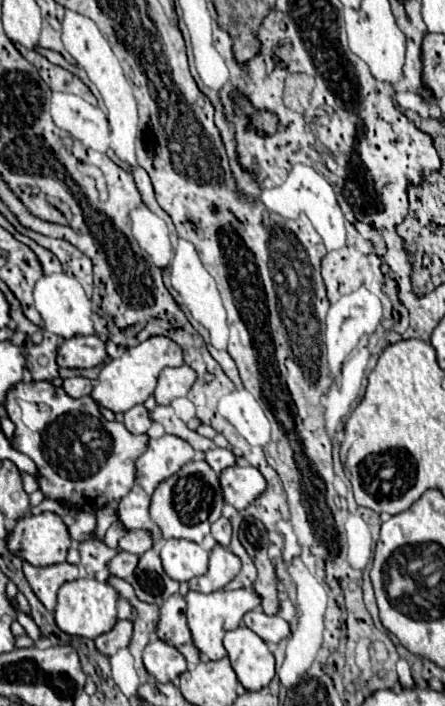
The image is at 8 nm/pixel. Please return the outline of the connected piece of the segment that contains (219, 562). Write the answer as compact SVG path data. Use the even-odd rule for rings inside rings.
M215 544L215 548L211 550L211 556L209 556L209 570L205 576L201 576L197 580L199 584L199 592L217 592L221 590L225 584L229 584L237 572L241 570L241 560L229 550L229 548L223 548L221 544Z

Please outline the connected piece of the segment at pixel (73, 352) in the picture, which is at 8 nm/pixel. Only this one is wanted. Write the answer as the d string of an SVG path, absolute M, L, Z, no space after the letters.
M75 336L59 346L57 364L63 368L93 368L107 360L105 342L99 336Z

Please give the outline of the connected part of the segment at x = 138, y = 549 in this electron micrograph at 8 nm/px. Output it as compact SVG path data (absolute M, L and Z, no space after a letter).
M131 530L127 532L121 540L119 540L119 548L125 552L133 552L133 554L145 554L147 550L153 548L153 538L151 532L147 530Z

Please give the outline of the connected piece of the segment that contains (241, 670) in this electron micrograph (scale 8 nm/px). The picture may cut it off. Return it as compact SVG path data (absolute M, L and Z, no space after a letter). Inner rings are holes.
M245 624L229 630L223 640L237 680L247 690L265 688L275 676L275 658L267 644Z

